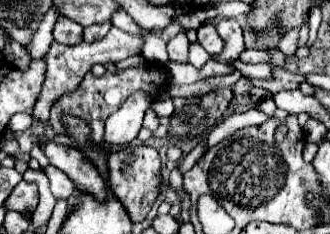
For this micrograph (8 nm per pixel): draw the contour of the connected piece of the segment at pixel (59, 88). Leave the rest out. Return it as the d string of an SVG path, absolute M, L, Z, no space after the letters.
M112 27L110 33L100 39L100 41L94 41L94 43L78 43L78 45L62 45L62 43L56 43L52 41L48 53L44 55L44 63L46 63L46 83L42 85L42 91L38 95L38 101L34 105L34 117L40 119L40 121L48 121L48 113L50 113L50 107L66 93L66 91L74 91L82 77L92 69L92 65L100 63L100 65L108 65L108 63L118 63L130 55L138 55L142 53L142 47L144 47L144 37L142 35L132 35L132 33L126 33L118 27Z

